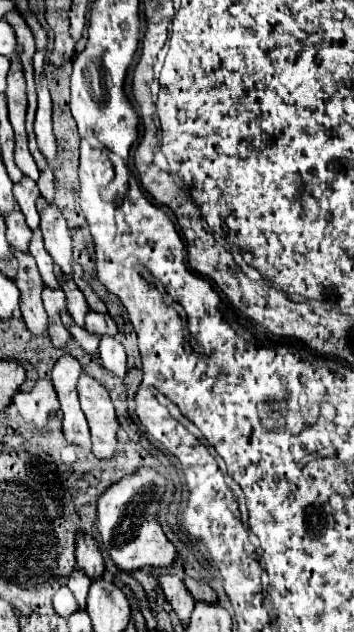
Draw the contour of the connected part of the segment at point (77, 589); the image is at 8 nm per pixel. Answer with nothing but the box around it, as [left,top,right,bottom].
[68,568,90,610]

